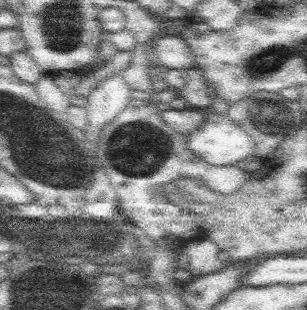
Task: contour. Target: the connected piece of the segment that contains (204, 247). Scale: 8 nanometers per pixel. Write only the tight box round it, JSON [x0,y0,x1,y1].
[184,235,224,275]

